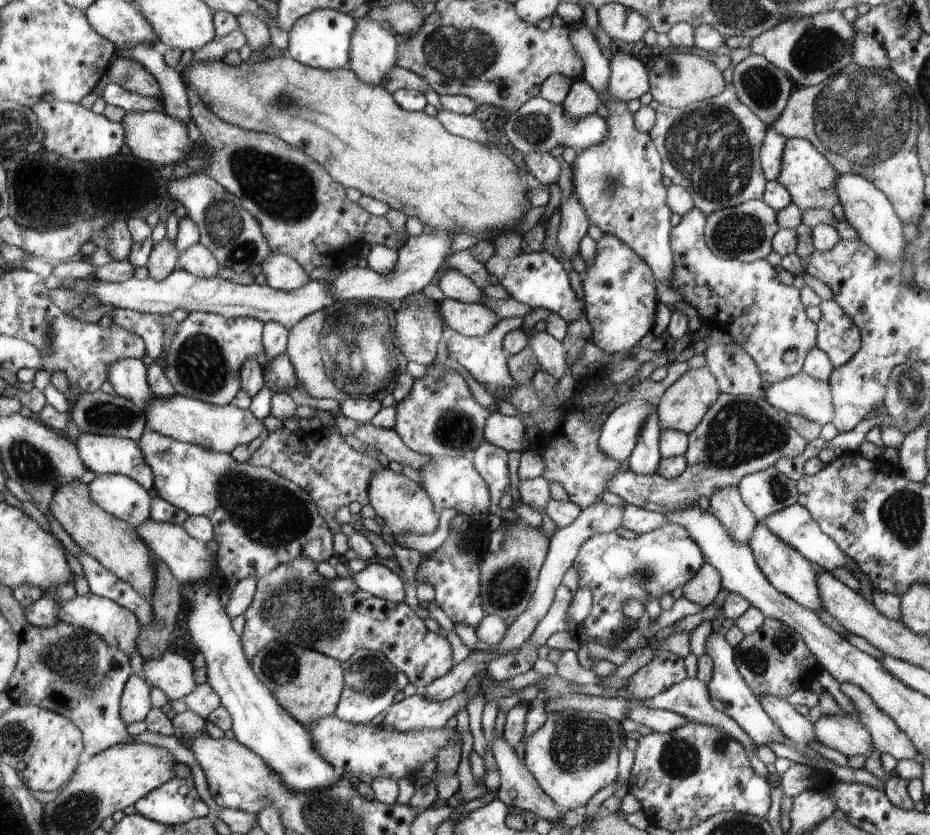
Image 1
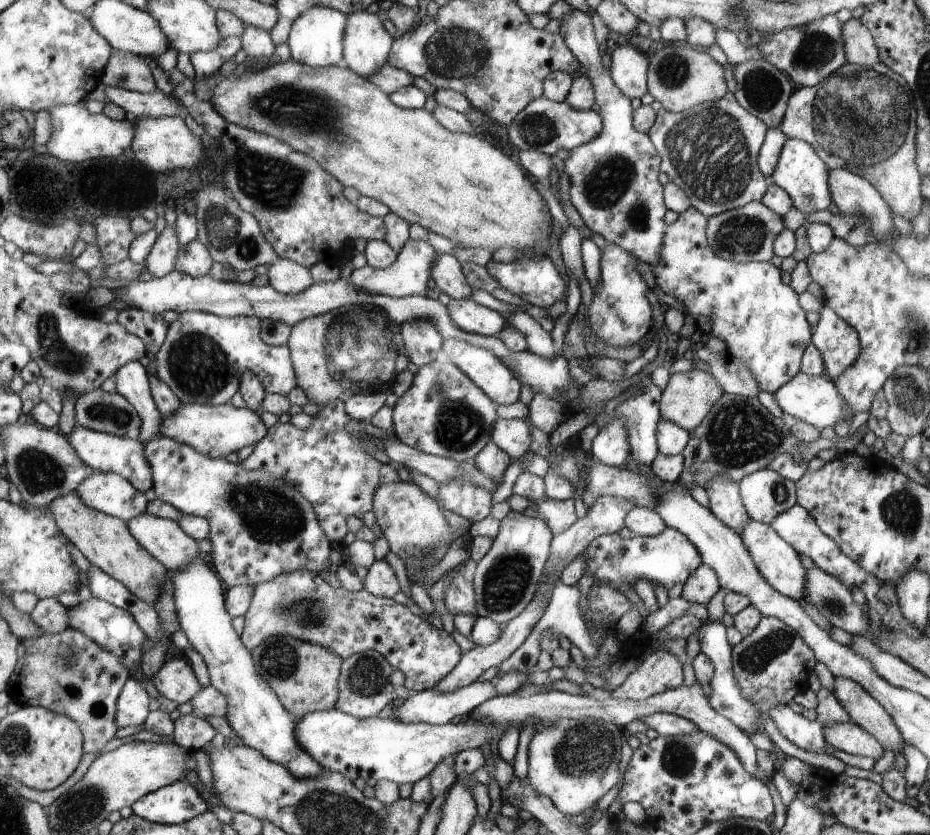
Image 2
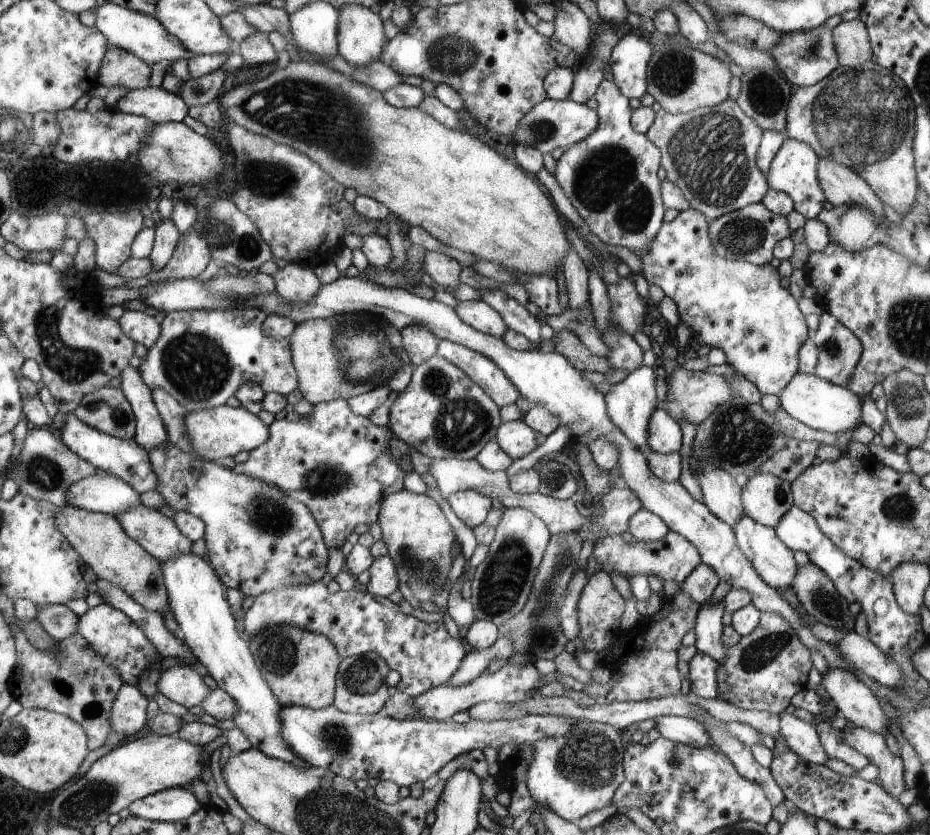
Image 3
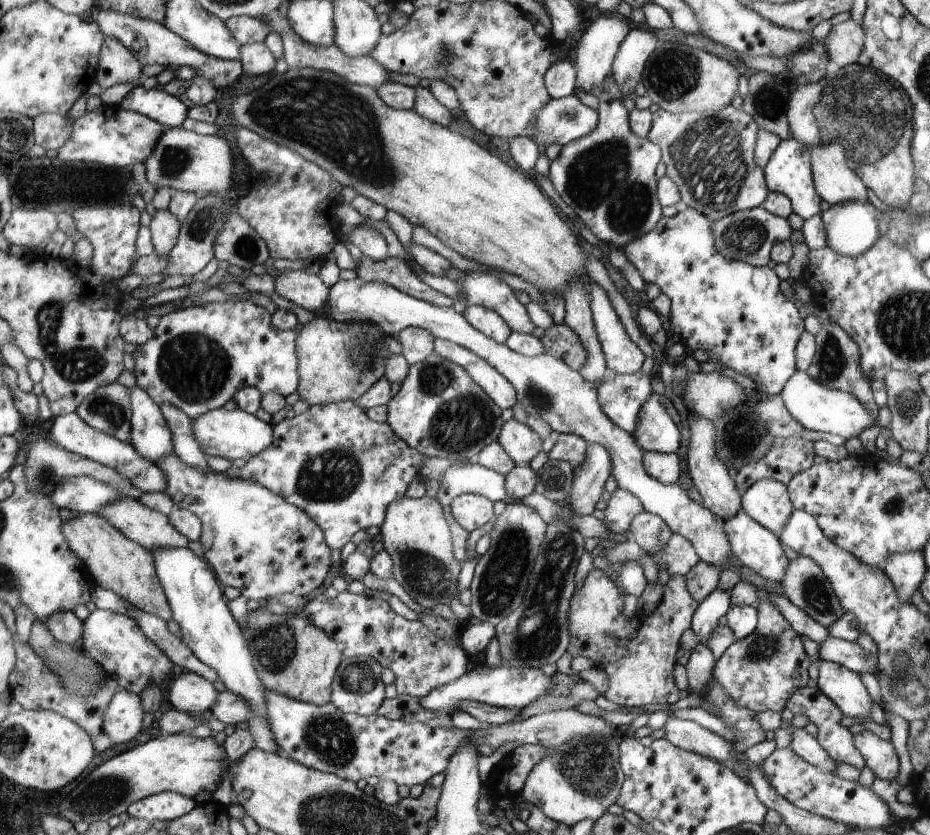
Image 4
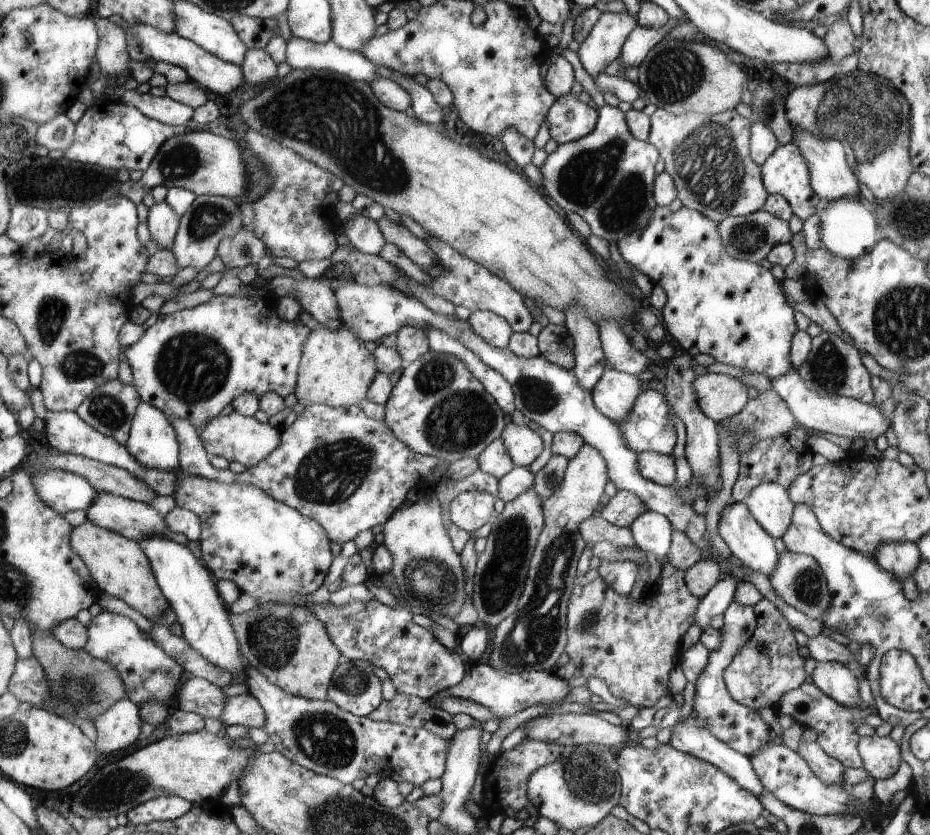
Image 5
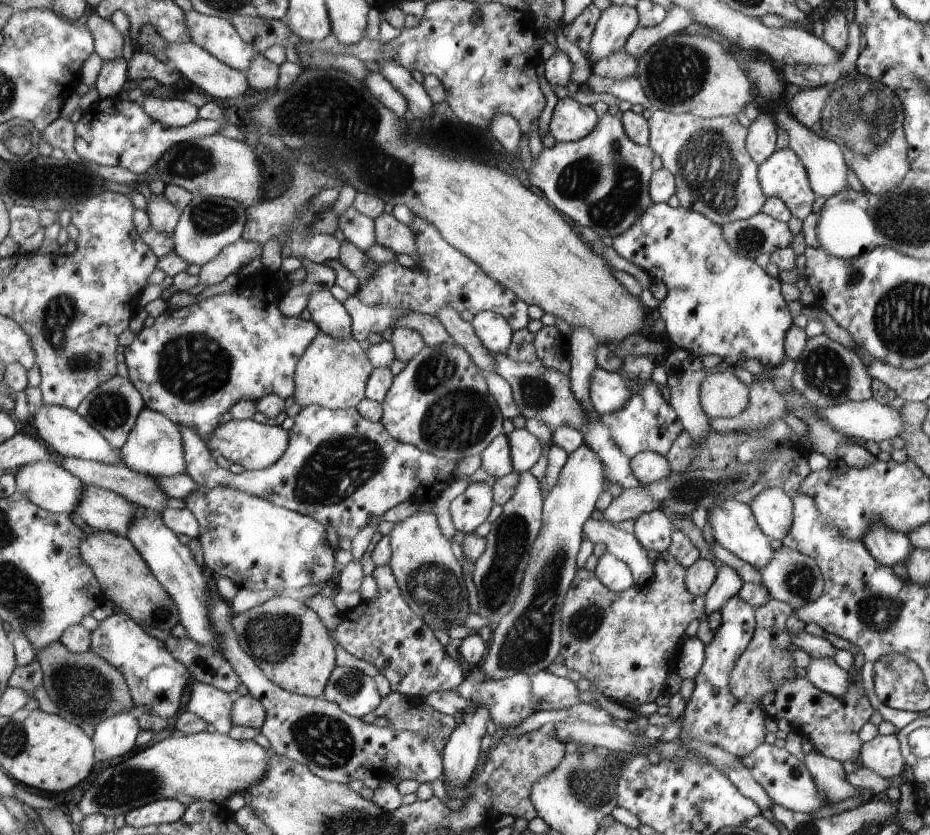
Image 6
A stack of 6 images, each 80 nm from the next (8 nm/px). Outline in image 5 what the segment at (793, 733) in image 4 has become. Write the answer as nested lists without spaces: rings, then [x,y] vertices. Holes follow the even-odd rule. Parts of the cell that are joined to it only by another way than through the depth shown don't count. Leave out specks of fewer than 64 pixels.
[[[800,741],[797,752],[810,767],[810,770],[827,785],[842,785],[845,766],[835,758],[828,756],[816,742]]]

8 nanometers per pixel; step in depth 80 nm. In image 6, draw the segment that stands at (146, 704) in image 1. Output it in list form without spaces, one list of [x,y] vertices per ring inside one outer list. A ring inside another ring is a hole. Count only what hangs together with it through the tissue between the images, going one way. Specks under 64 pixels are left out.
[[[134,710],[122,711],[95,726],[92,740],[96,745],[96,762],[124,756],[134,750],[134,740],[140,732]]]

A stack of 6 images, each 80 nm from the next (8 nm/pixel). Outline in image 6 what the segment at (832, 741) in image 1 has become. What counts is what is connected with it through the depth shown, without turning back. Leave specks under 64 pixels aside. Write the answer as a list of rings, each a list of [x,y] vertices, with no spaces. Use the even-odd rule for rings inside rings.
[[[878,735],[862,743],[859,756],[863,766],[876,772],[881,777],[892,779],[904,770],[904,759],[896,735]]]

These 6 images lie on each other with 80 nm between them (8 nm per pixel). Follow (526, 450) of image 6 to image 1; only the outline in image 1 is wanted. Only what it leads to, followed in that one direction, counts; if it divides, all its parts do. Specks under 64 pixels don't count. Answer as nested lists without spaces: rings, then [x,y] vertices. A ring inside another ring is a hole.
[[[493,413],[488,417],[484,436],[485,442],[503,448],[508,452],[520,452],[524,449],[524,427],[520,417]]]

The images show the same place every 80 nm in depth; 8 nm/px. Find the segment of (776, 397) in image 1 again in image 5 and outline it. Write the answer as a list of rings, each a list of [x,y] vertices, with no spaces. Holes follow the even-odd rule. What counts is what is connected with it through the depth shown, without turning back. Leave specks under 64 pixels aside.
[[[790,371],[784,376],[771,381],[772,389],[784,400],[786,406],[791,410],[798,422],[806,428],[818,430],[818,432],[828,432],[836,436],[848,436],[852,440],[858,437],[863,441],[876,440],[891,427],[891,420],[882,412],[877,403],[865,403],[850,397],[836,395],[820,395],[816,391],[811,391],[803,381],[803,378],[796,372]]]

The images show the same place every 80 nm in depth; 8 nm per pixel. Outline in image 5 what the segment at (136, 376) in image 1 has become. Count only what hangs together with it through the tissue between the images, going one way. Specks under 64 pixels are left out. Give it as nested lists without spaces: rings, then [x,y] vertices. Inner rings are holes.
[[[141,400],[141,403],[137,406],[131,422],[129,437],[124,446],[130,450],[130,454],[132,454],[140,464],[148,468],[178,472],[179,444],[176,431],[172,426],[170,418],[151,404]]]

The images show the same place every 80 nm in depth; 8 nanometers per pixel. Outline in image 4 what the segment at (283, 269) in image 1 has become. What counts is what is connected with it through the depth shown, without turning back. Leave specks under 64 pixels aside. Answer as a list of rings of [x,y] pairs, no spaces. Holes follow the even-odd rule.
[[[283,271],[274,281],[276,294],[310,310],[320,313],[327,306],[331,288],[318,277],[308,271]]]

